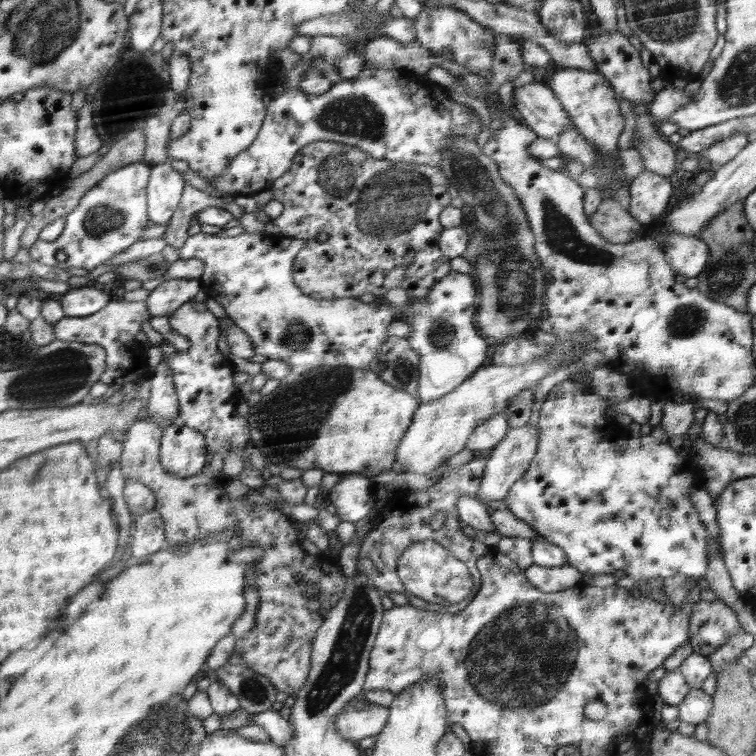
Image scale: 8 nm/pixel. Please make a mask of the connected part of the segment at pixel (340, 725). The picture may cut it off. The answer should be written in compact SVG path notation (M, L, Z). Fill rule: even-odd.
M362 702L357 706L351 704L348 708L344 708L339 716L336 716L336 731L346 739L362 740L368 736L376 736L387 726L388 716L390 715L390 708L386 705Z

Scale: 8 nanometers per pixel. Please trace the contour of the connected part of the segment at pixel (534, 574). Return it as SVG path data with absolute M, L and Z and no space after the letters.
M532 563L524 569L527 579L542 592L558 592L582 583L583 574L568 564L559 567L541 567Z

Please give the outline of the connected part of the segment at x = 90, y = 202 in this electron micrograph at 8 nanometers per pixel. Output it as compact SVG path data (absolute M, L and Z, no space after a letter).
M142 161L111 173L84 195L79 207L67 216L67 227L58 240L39 241L30 249L33 260L60 268L86 268L90 271L142 241L150 216L149 186L152 166Z

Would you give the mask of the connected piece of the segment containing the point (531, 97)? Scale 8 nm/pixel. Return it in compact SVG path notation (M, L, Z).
M533 82L514 87L512 100L518 117L538 138L556 139L564 129L576 126L550 86Z

